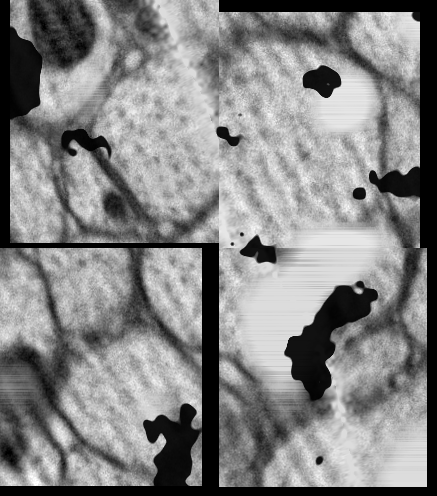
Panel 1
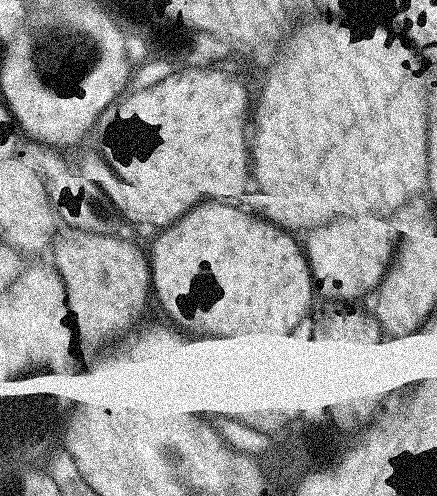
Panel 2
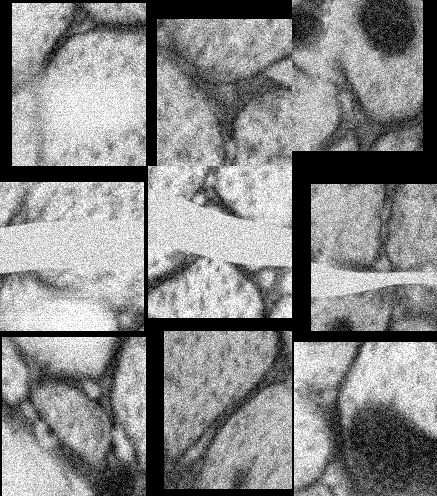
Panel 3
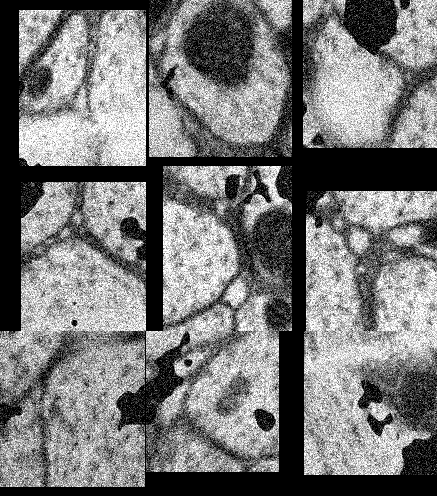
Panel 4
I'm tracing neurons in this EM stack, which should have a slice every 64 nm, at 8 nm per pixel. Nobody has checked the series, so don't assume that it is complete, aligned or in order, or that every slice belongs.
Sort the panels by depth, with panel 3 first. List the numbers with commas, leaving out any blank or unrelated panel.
3, 2, 4, 1

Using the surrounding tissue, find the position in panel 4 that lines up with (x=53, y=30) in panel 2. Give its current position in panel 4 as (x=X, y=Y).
(x=225, y=22)

